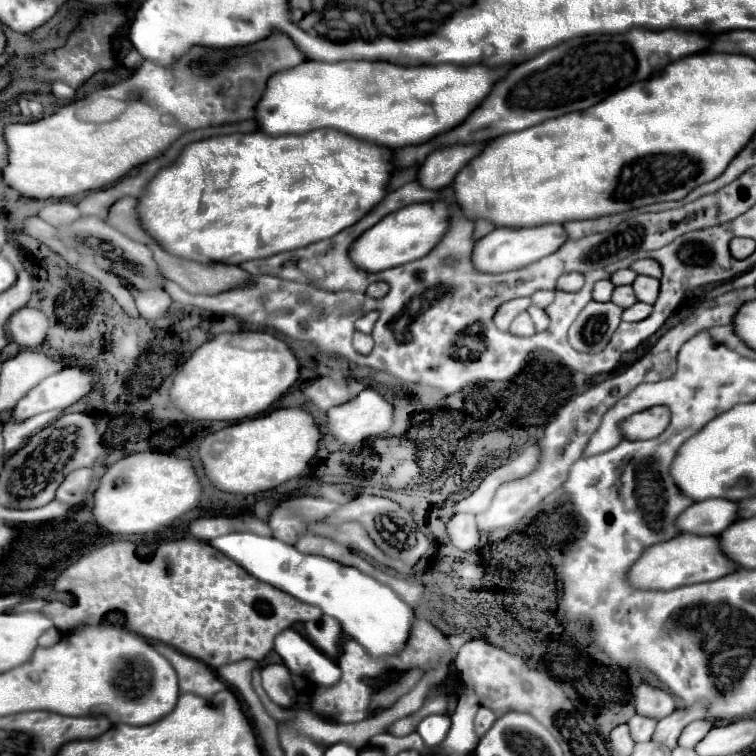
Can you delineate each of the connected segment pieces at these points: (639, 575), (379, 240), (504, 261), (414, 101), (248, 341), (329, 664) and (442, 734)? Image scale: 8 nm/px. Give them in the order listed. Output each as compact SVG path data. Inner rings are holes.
M684 532L668 542L648 548L638 558L638 562L630 568L628 580L632 586L644 588L644 590L672 590L686 584L716 580L736 570L738 570L738 564L720 550L718 536L692 536L690 532Z
M424 202L410 204L398 212L388 214L376 226L366 230L350 248L350 258L356 266L366 272L380 272L392 266L400 266L404 262L420 260L420 256L432 252L436 242L444 238L444 232L450 228L450 212L444 202Z
M542 224L540 228L496 228L488 236L480 238L472 252L472 262L480 272L508 272L524 268L548 254L554 254L564 242L568 234L562 224Z
M308 60L268 80L266 92L256 108L260 114L256 122L260 132L270 136L336 128L390 148L418 146L460 126L504 72L508 68L484 68L484 64L460 68L452 64L398 66L366 60L336 64Z
M224 332L202 344L174 376L172 404L194 420L244 420L266 412L296 380L300 362L292 348L268 332Z
M294 630L280 632L274 638L274 650L280 654L292 674L313 678L315 685L329 687L340 679L338 664Z
M430 714L416 728L416 732L422 736L428 748L438 746L446 738L448 730L450 730L450 718L446 714Z

